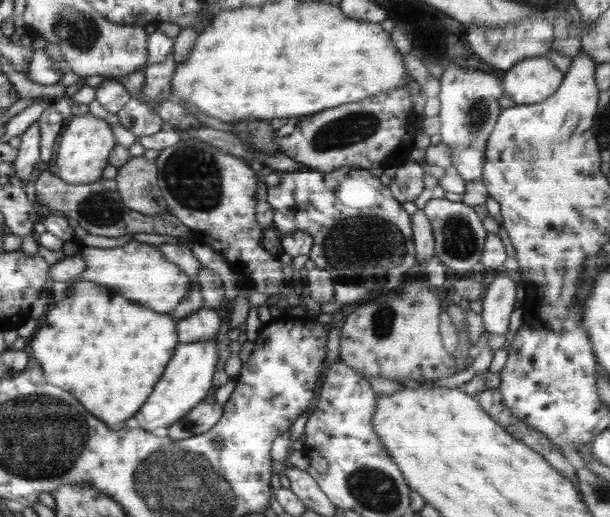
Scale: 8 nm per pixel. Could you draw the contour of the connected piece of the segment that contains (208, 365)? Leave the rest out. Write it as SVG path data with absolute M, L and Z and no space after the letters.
M213 342L180 344L172 357L172 365L164 370L152 396L136 414L137 426L150 433L156 428L169 428L197 407L201 400L213 390L213 372L217 370L217 348Z

